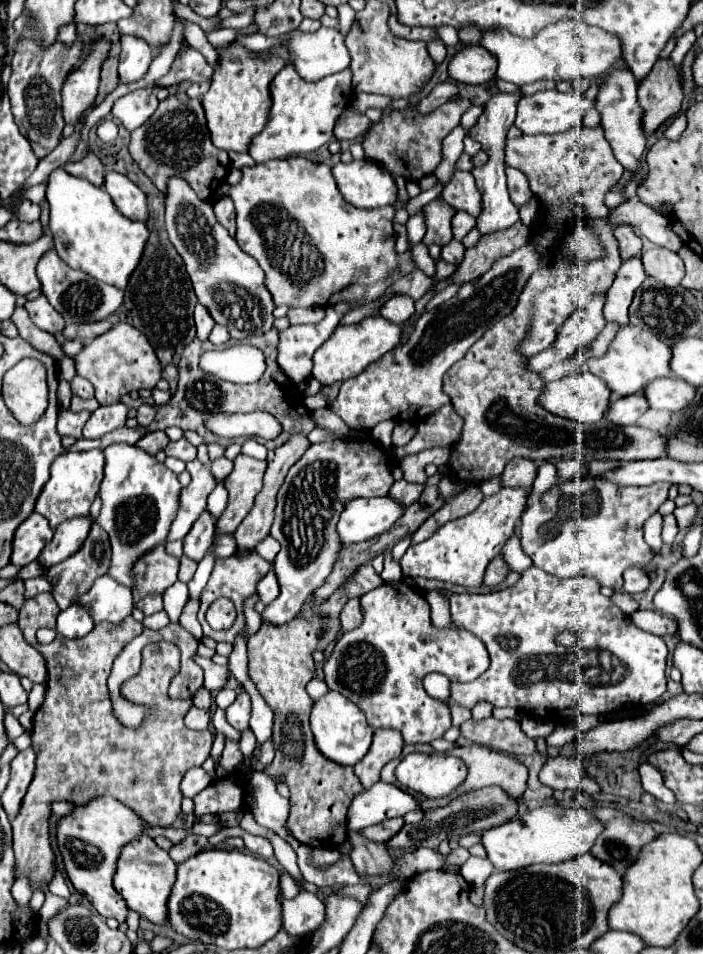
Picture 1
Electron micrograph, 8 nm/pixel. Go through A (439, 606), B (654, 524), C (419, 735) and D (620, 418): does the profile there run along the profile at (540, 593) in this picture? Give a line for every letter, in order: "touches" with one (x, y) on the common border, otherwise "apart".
A: touches (450, 612)
B: apart
C: touches (486, 650)
D: apart

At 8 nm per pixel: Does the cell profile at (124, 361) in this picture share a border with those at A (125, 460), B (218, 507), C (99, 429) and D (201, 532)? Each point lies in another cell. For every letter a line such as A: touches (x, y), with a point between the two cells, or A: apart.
A: apart
B: apart
C: touches (111, 403)
D: apart

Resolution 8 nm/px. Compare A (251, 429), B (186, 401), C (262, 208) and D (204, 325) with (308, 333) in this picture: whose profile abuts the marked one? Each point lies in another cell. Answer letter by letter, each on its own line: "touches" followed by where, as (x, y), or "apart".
A: apart
B: touches (280, 367)
C: touches (341, 302)
D: apart

